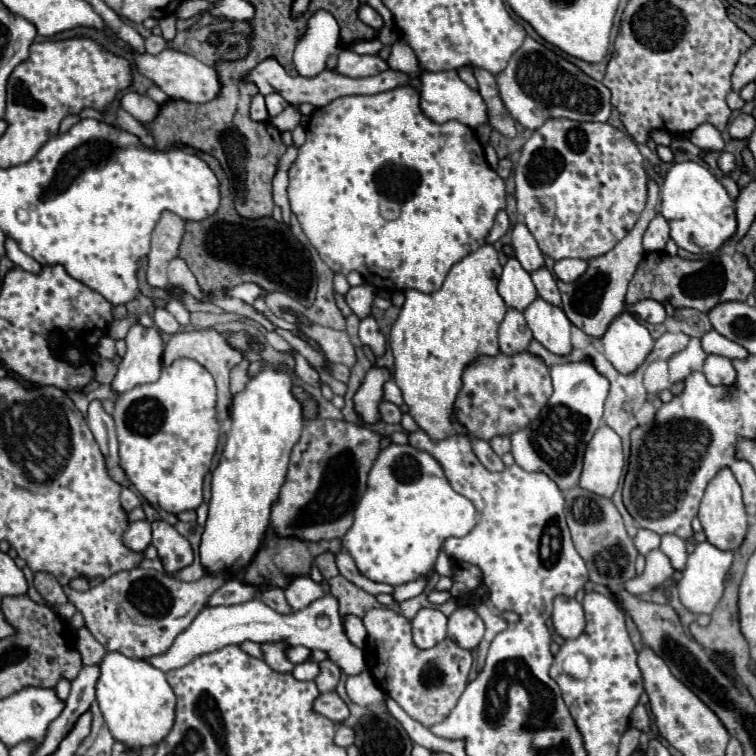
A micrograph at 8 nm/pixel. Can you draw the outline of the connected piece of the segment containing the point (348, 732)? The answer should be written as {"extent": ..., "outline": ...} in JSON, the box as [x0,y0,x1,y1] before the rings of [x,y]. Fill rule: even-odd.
{"extent":[334,725,354,747],"outline":[[[340,725],[336,731],[336,737],[334,737],[334,743],[338,747],[350,747],[354,743],[354,731],[346,725]]]}

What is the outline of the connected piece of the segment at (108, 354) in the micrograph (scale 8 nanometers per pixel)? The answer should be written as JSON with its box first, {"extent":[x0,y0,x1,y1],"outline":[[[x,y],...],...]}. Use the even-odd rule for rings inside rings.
{"extent":[98,335,116,359],"outline":[[[108,335],[106,337],[102,337],[100,339],[100,343],[98,343],[98,355],[102,357],[102,359],[114,359],[116,357],[116,349],[114,349],[114,339],[110,339]]]}

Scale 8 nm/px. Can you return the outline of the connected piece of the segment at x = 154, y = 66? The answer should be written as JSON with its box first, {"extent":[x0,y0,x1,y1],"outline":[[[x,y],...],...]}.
{"extent":[134,49,222,103],"outline":[[[164,49],[160,55],[134,53],[134,59],[136,59],[136,65],[138,65],[138,71],[144,77],[152,79],[164,93],[170,95],[170,99],[182,99],[182,101],[190,101],[190,103],[208,103],[208,101],[216,99],[222,91],[218,71],[214,67],[200,63],[192,55],[178,53],[174,49]]]}

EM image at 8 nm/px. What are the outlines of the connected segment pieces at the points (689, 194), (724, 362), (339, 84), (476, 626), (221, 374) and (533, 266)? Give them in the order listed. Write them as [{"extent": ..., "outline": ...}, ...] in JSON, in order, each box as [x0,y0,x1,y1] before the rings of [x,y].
[{"extent":[660,161,736,255],"outline":[[[694,161],[674,163],[670,167],[660,191],[660,199],[660,215],[664,215],[668,221],[670,237],[680,249],[696,255],[710,255],[736,235],[734,201],[718,179],[706,167]]]},{"extent":[702,355,736,385],"outline":[[[708,355],[702,373],[712,385],[732,385],[736,381],[736,371],[732,367],[732,361],[720,355]]]},{"extent":[244,57,420,107],"outline":[[[268,57],[260,65],[256,65],[248,75],[244,75],[244,81],[254,83],[258,87],[260,95],[270,95],[270,93],[276,91],[278,95],[282,95],[292,105],[310,103],[314,107],[324,107],[330,101],[334,101],[336,97],[344,97],[344,95],[374,95],[374,93],[394,89],[396,85],[414,85],[414,87],[420,85],[418,79],[410,79],[408,75],[396,73],[392,69],[378,73],[378,75],[372,75],[372,77],[362,77],[362,79],[352,79],[352,77],[346,77],[346,75],[340,75],[340,73],[334,73],[334,71],[322,71],[316,77],[290,77],[274,57]]]},{"extent":[448,607,484,649],"outline":[[[458,607],[448,617],[448,637],[452,637],[462,649],[474,649],[484,637],[480,615],[470,607]]]},{"extent":[162,331,242,419],"outline":[[[190,331],[190,333],[174,333],[164,349],[164,355],[162,355],[162,365],[172,365],[176,359],[194,359],[198,361],[202,367],[206,367],[214,381],[216,381],[216,387],[218,387],[218,417],[220,419],[226,419],[230,415],[230,403],[232,403],[232,397],[230,397],[230,371],[232,367],[236,367],[240,361],[242,361],[242,355],[240,351],[232,349],[228,343],[226,343],[226,337],[222,333],[216,333],[216,331]]]},{"extent":[512,223,544,273],"outline":[[[518,223],[512,229],[512,247],[516,251],[516,259],[528,273],[544,267],[544,255],[524,223]]]}]

